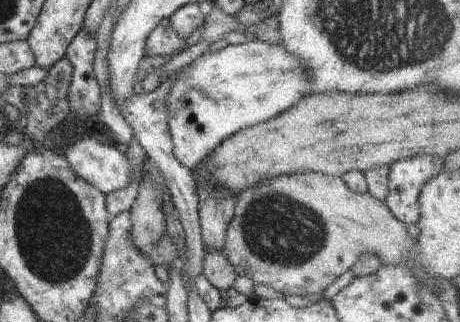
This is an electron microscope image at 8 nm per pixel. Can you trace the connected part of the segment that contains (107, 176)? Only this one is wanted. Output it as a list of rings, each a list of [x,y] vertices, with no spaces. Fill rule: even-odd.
[[[84,137],[76,139],[72,145],[63,147],[58,150],[68,160],[78,177],[84,179],[103,194],[116,192],[118,189],[124,189],[132,181],[132,172],[134,169],[130,166],[128,158],[121,147],[106,145],[100,143],[96,137]]]

